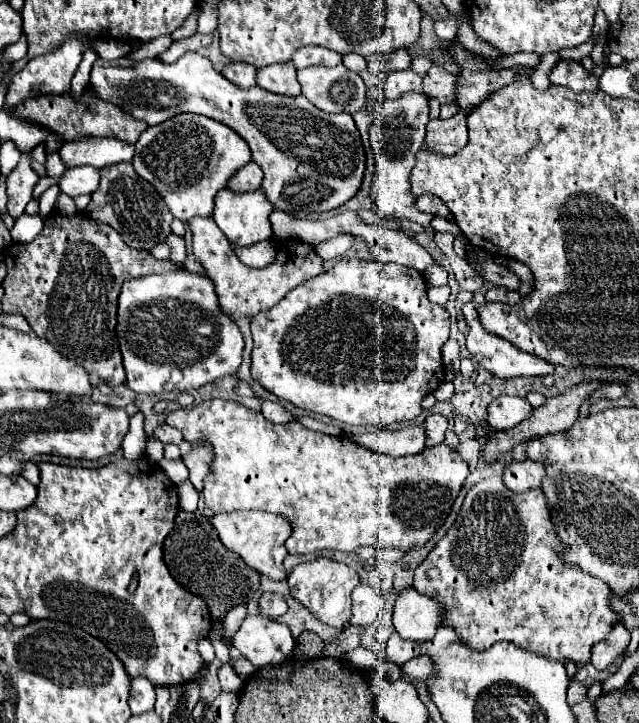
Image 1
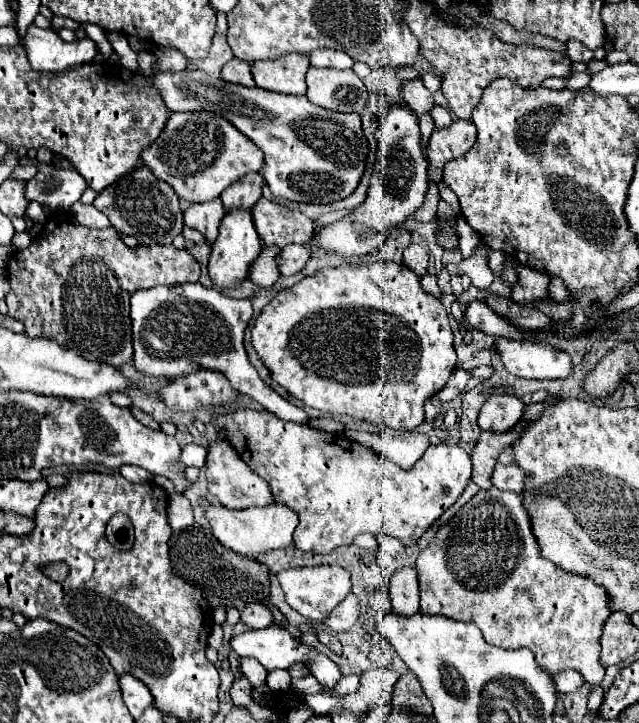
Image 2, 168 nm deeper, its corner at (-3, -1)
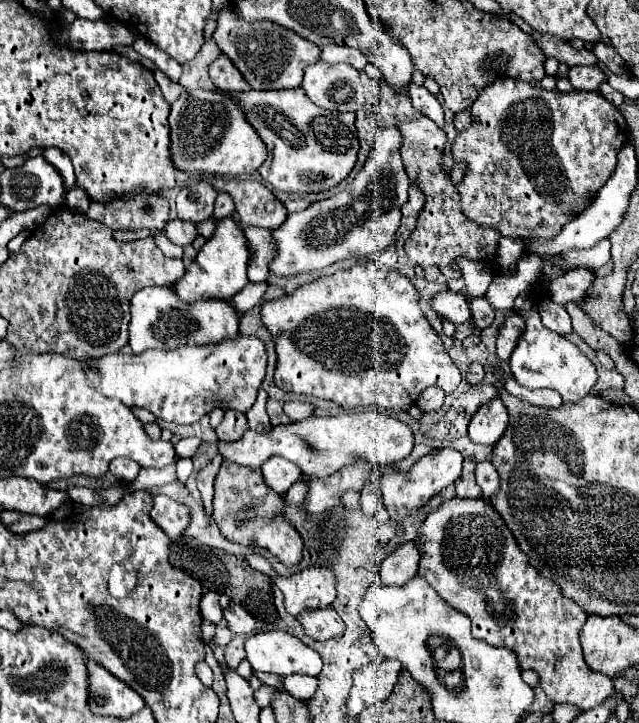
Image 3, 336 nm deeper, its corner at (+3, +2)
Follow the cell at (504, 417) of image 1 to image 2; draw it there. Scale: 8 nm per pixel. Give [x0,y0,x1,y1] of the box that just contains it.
[478,394,524,432]

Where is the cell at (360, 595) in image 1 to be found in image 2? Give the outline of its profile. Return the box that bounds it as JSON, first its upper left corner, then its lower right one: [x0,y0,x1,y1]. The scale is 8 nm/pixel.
[324,594,360,632]

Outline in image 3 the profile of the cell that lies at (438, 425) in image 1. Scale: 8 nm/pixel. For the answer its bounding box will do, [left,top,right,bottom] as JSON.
[218,411,414,477]

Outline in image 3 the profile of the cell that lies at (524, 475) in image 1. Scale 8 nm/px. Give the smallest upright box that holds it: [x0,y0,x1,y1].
[476,461,500,497]

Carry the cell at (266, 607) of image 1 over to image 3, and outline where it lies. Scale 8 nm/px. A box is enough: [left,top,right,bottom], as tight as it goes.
[224,603,256,635]

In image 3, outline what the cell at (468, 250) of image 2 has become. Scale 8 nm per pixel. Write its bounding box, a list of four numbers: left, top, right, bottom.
[456,257,494,297]

